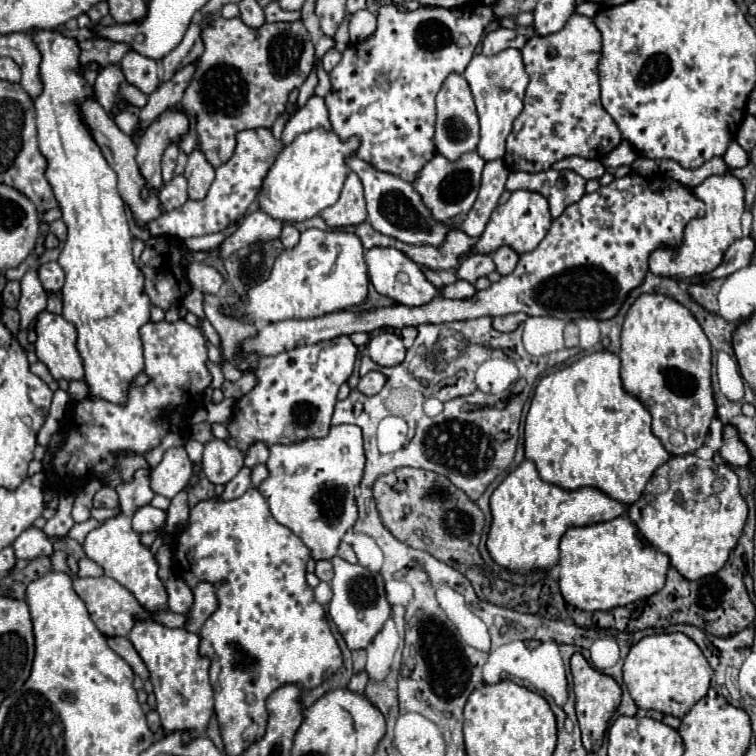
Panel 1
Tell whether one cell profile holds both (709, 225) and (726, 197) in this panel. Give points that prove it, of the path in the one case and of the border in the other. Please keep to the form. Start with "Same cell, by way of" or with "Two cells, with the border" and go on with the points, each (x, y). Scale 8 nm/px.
Same cell, by way of (713, 223), (717, 212)

